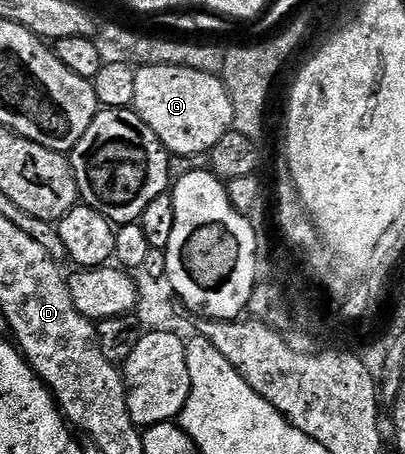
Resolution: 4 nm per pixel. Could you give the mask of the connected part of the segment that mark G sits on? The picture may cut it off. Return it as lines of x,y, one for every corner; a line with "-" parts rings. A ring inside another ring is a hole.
149,66
136,69
132,107
157,134
170,155
195,156
210,153
232,131
233,104
222,77
185,67

